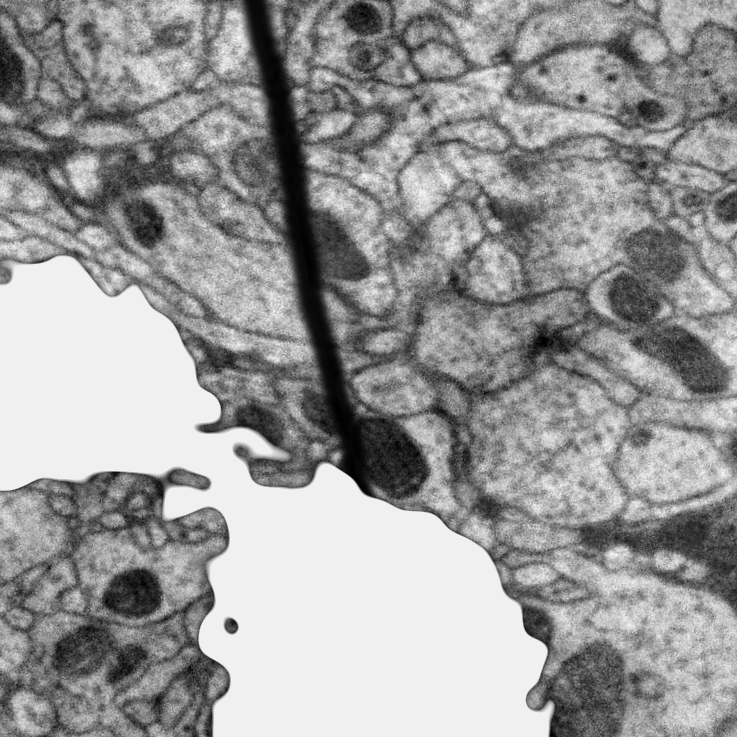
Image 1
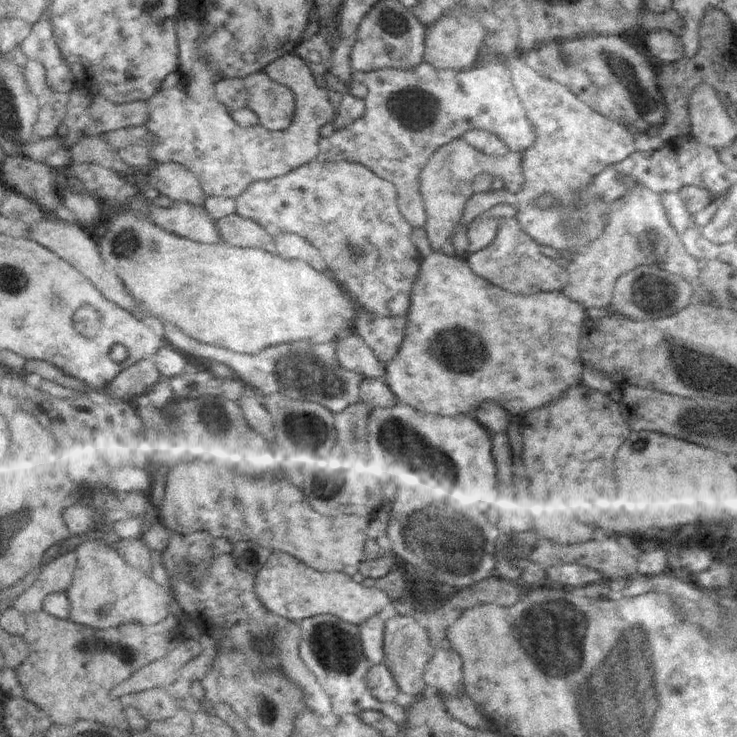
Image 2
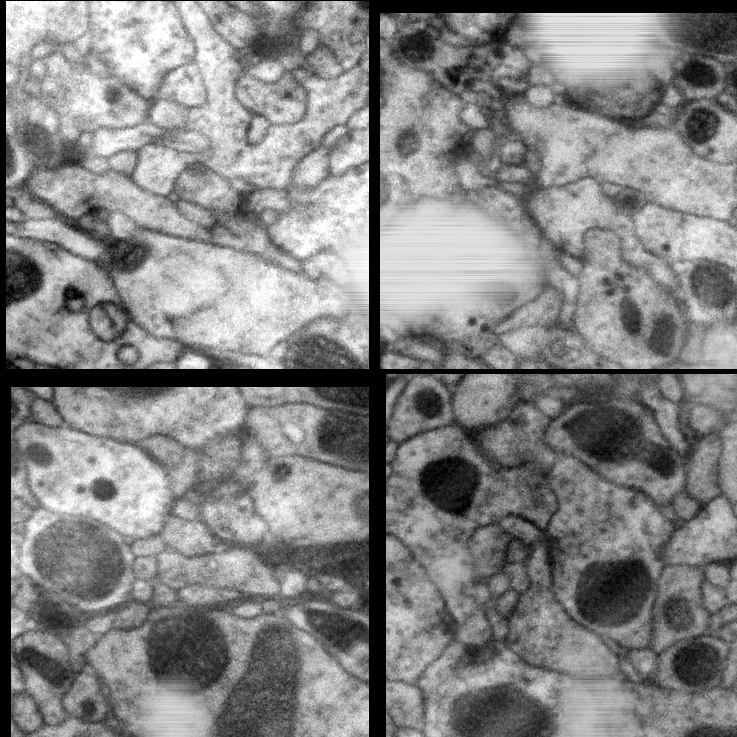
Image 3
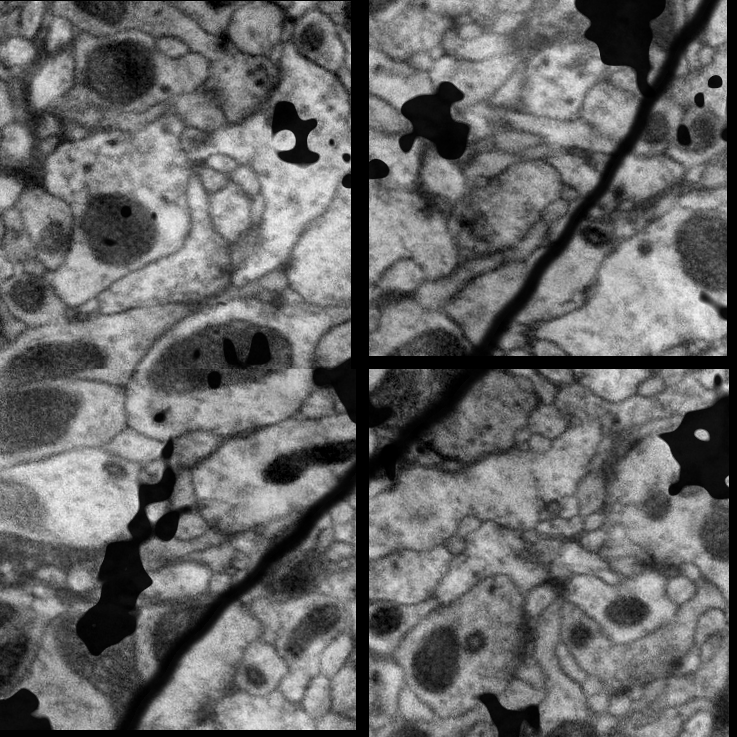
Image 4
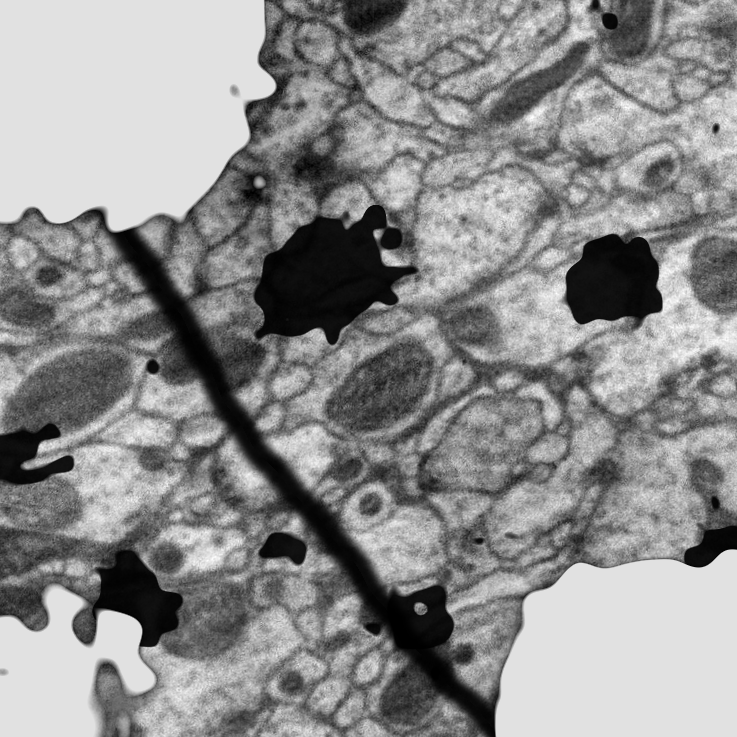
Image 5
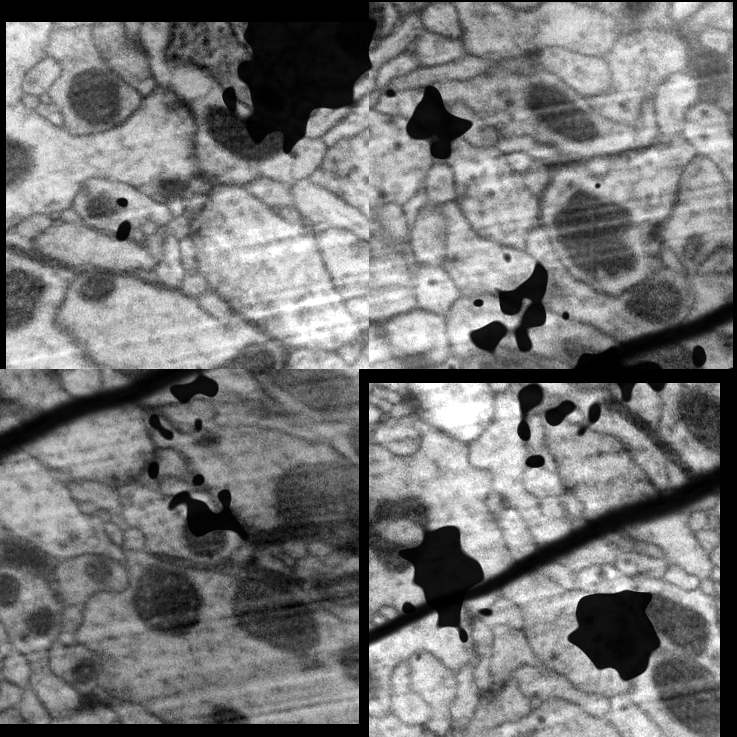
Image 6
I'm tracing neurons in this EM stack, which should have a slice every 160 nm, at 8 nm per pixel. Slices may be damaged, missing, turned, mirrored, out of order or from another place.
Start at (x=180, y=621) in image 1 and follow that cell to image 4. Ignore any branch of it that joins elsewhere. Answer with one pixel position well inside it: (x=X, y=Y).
(x=614, y=665)

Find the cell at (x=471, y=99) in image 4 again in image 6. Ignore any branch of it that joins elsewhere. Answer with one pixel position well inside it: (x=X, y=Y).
(x=201, y=37)

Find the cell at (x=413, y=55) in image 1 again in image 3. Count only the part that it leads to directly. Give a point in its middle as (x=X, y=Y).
(x=487, y=395)

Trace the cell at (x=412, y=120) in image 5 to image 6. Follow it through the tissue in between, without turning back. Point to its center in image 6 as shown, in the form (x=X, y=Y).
(x=362, y=117)

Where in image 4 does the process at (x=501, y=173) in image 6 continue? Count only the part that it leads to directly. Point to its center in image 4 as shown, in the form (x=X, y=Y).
(x=229, y=211)

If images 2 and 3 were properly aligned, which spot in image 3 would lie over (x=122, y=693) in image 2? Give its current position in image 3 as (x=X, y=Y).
(x=493, y=337)

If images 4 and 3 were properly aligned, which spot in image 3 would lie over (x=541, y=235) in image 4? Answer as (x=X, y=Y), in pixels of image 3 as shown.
(x=204, y=237)

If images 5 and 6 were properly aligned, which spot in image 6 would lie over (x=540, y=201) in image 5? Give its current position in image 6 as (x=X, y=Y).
(x=199, y=228)

